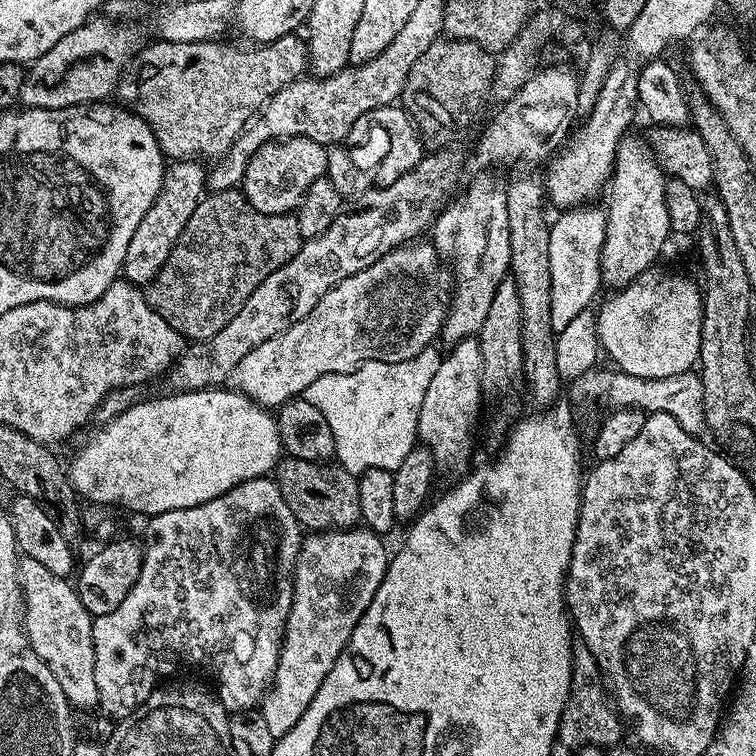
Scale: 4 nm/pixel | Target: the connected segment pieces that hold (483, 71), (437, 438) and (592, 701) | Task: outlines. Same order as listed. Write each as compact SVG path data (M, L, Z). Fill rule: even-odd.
M439 38L418 58L398 100L416 124L425 149L455 145L460 132L475 122L476 115L484 108L484 99L489 99L492 91L497 63L497 57L482 46L451 38Z
M476 338L459 340L457 344L451 345L447 349L448 354L441 359L438 370L435 371L434 378L427 387L426 396L422 400L420 412L417 414L416 434L419 443L430 450L430 454L435 460L435 467L441 472L444 471L452 478L460 478L469 471L470 463L468 459L472 456L472 426L476 422L476 415L480 412L480 400L482 401L482 350L480 341Z
M573 639L572 681L570 694L564 704L564 713L560 719L559 743L573 750L590 747L607 750L621 743L619 719L621 720L621 717L617 709L613 707L606 695L606 680L594 654L585 646L583 640ZM604 692L606 697L604 697Z

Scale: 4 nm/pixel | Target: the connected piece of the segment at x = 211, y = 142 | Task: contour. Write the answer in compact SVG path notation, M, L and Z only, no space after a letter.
M299 35L283 36L269 44L239 48L236 44L220 44L219 39L202 42L170 42L157 39L156 44L145 43L134 63L121 76L118 96L136 115L152 127L165 157L173 161L203 158L215 162L224 156L246 126L246 122L260 111L262 105L282 86L301 79L308 67L308 46Z

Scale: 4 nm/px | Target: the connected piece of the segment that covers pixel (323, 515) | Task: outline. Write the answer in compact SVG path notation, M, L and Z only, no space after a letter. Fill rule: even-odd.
M284 458L274 469L274 479L301 529L326 532L354 528L361 523L358 479L341 468L339 463L325 466L315 460Z

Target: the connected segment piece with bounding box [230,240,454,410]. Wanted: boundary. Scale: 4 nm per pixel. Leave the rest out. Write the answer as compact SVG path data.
M422 240L396 248L366 266L366 270L358 270L358 274L337 279L335 288L322 294L318 306L314 306L314 310L310 310L302 322L294 322L294 326L282 334L250 350L250 354L246 354L246 358L234 366L230 377L231 387L249 396L261 408L276 410L286 401L299 397L308 389L310 382L322 378L327 372L353 372L367 360L392 364L410 360L433 345L434 338L440 336L445 314L451 304L453 287L451 271L443 264L434 244Z

